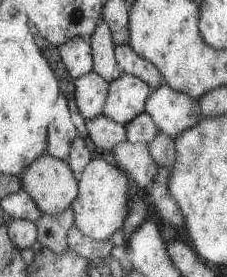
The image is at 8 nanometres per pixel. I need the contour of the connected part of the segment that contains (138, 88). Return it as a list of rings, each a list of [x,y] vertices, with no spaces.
[[[123,74],[109,83],[102,114],[125,126],[145,110],[153,88],[143,82],[143,79],[130,74]]]

